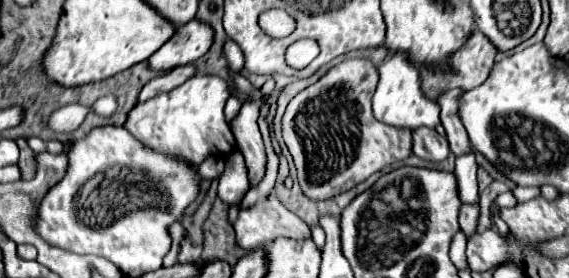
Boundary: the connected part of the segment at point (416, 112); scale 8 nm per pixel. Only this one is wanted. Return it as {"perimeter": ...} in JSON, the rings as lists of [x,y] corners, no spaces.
{"perimeter":[[[393,54],[383,60],[383,64],[379,68],[379,84],[377,84],[377,90],[373,96],[373,114],[379,122],[385,122],[385,124],[397,126],[397,128],[407,128],[407,130],[417,130],[421,126],[435,128],[441,122],[439,106],[421,92],[419,70],[413,64],[409,64],[405,54],[403,56]]]}

